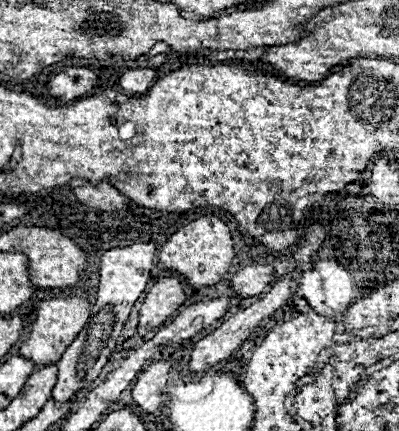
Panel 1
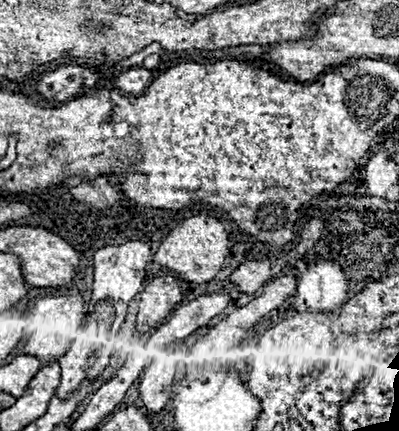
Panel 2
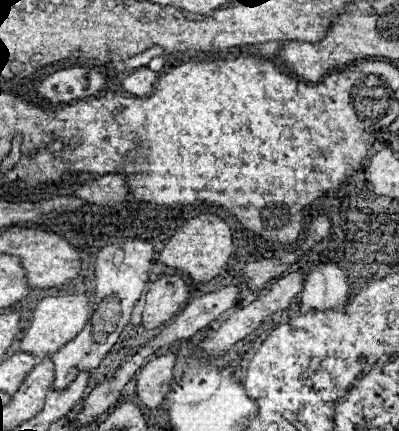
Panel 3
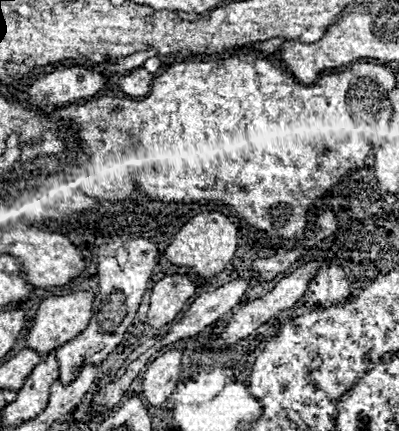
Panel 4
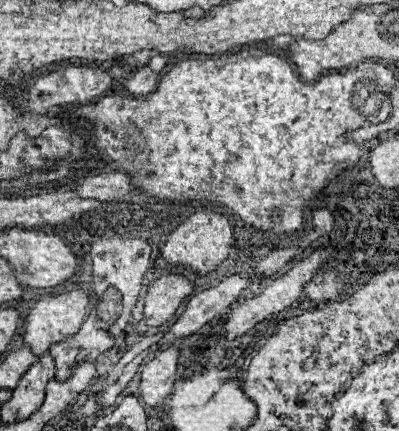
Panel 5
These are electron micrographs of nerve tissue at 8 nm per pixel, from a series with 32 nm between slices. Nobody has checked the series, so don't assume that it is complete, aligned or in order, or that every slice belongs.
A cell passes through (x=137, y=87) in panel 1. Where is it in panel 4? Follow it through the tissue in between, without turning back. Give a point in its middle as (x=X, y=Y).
(x=138, y=84)

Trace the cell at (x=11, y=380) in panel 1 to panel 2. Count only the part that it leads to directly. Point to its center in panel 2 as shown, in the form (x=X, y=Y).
(x=11, y=379)

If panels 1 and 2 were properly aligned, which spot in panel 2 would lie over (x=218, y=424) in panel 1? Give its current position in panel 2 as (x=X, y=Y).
(x=223, y=425)

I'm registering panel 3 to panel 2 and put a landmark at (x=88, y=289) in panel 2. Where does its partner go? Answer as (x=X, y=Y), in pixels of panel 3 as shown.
(x=93, y=290)

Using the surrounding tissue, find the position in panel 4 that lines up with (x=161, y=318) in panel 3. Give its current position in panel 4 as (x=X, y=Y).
(x=166, y=317)

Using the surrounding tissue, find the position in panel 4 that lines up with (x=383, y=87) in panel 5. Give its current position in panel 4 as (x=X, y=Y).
(x=378, y=88)

